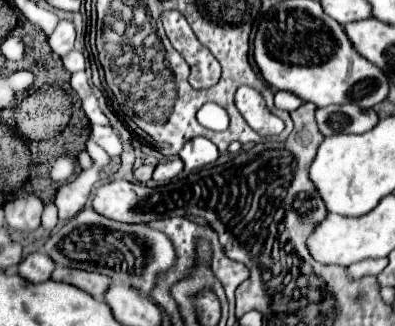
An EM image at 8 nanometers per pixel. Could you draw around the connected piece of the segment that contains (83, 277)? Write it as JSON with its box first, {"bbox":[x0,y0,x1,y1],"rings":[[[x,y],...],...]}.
{"bbox":[53,266,111,300],"rings":[[[57,266],[53,276],[53,280],[63,280],[67,284],[73,284],[81,290],[85,290],[87,294],[91,294],[97,300],[105,298],[105,290],[111,286],[111,278],[105,278],[101,274],[93,274],[93,272],[85,272],[85,270],[67,270]]]}

